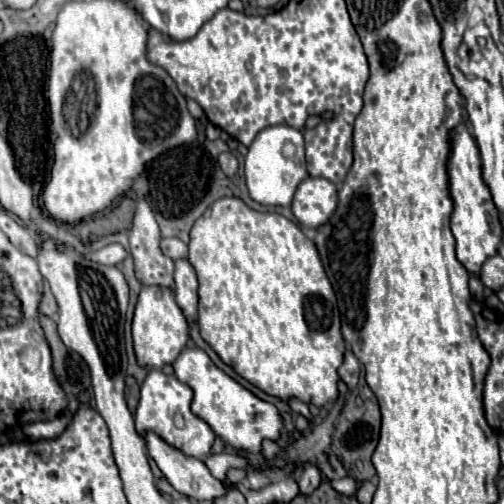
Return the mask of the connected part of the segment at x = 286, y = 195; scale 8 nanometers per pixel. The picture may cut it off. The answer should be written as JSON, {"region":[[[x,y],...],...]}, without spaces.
{"region":[[[290,125],[266,127],[248,147],[244,157],[244,179],[250,197],[266,207],[290,207],[294,191],[300,181],[308,177],[306,159],[304,159],[304,137],[302,131]]]}

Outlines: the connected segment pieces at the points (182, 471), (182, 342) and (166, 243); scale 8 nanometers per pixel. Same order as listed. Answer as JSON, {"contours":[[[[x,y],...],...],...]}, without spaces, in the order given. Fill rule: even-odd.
{"contours":[[[[146,431],[144,437],[148,443],[148,455],[156,461],[168,483],[178,493],[198,501],[212,501],[226,493],[222,481],[212,477],[202,459],[184,455],[152,431]]],[[[160,285],[142,287],[134,311],[132,321],[132,337],[134,337],[134,351],[136,359],[144,367],[162,369],[162,365],[172,363],[180,351],[188,343],[188,319],[176,303],[174,289],[162,289]]],[[[176,237],[162,239],[160,249],[162,249],[162,253],[166,253],[166,257],[170,257],[170,259],[180,259],[180,257],[186,257],[186,255],[188,255],[188,247],[186,247],[180,239],[176,239]]]]}

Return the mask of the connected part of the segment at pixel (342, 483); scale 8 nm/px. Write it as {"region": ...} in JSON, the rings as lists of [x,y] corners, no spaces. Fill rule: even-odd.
{"region":[[[354,477],[330,481],[330,485],[332,485],[338,493],[342,493],[342,495],[346,495],[346,497],[348,497],[348,495],[350,495],[350,497],[356,497],[356,493],[358,493],[358,489],[360,489],[360,481],[354,479]]]}

